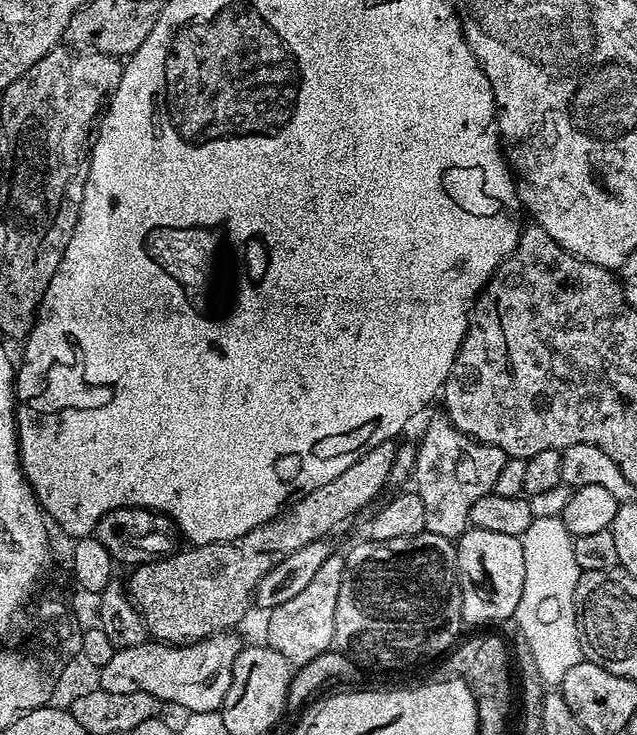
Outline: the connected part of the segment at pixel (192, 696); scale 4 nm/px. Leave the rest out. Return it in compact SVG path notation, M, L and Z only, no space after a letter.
M221 630L206 640L187 644L165 644L149 639L138 646L118 648L114 658L99 669L99 687L112 694L145 692L165 705L177 704L185 708L188 714L215 712L224 703L226 690L230 690L234 662L242 647L236 634L232 630Z

